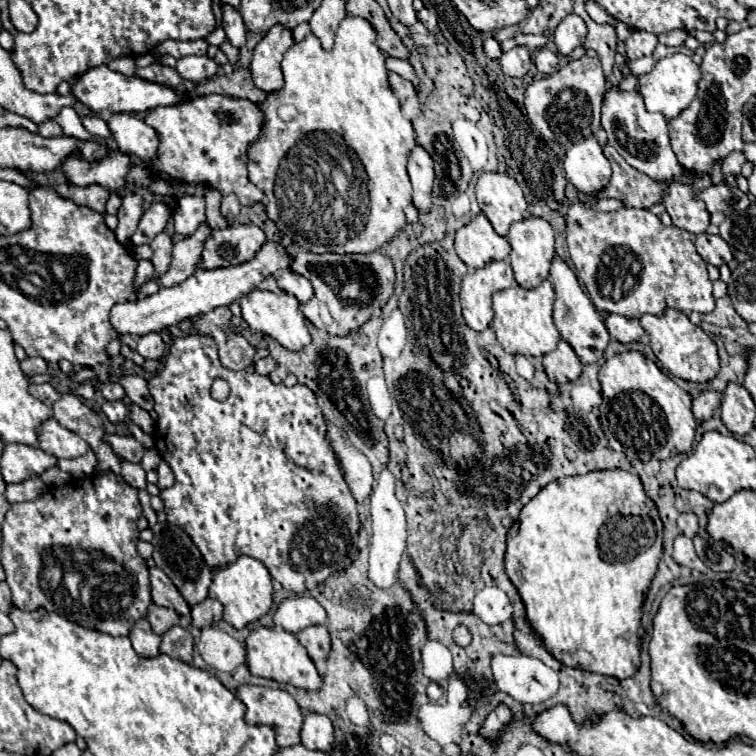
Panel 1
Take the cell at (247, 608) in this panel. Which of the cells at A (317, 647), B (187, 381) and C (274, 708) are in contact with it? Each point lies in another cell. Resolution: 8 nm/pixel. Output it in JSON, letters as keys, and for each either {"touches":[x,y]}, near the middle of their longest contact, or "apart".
{"A":"apart","B":{"touches":[253,558]},"C":"apart"}

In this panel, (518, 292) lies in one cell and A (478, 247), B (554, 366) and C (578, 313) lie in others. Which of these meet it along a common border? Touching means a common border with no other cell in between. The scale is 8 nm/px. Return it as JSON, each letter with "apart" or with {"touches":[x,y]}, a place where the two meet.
{"A":"apart","B":{"touches":[553,349]},"C":{"touches":[552,308]}}

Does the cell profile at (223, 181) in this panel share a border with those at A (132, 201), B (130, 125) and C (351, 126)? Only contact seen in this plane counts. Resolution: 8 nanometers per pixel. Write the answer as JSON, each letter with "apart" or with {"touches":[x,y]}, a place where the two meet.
{"A":"apart","B":{"touches":[158,141]},"C":{"touches":[248,152]}}

